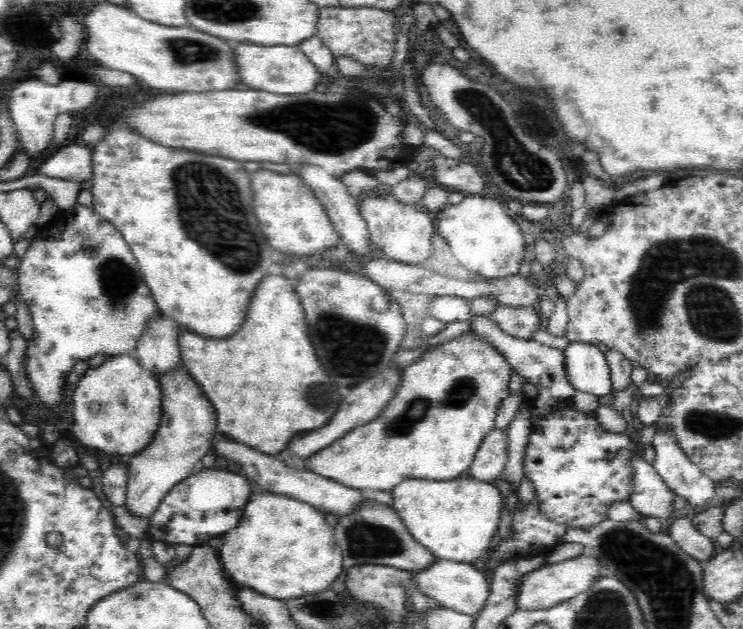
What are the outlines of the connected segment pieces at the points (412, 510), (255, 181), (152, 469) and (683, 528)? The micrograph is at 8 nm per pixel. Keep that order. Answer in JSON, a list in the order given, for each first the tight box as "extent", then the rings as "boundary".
[{"extent":[391,476,502,563],"boundary":[[[460,476],[445,481],[430,481],[426,479],[405,479],[400,485],[391,490],[393,508],[410,534],[420,544],[423,544],[438,559],[447,561],[472,563],[472,560],[480,560],[480,554],[486,552],[495,531],[502,512],[502,496],[493,482],[479,481],[472,477],[465,479]]]},{"extent":[252,170,341,256],"boundary":[[[258,170],[252,174],[252,190],[259,230],[277,255],[310,256],[341,244],[324,205],[298,175]]]},{"extent":[125,365,217,518],"boundary":[[[180,365],[174,371],[157,378],[162,391],[162,416],[161,421],[150,444],[140,453],[129,455],[126,458],[128,469],[125,506],[132,516],[138,518],[151,518],[154,511],[162,503],[162,499],[185,477],[197,472],[201,458],[212,453],[213,434],[217,432],[217,414],[209,398],[201,392],[201,387],[189,375],[190,372]]]},{"extent":[668,518,717,563],"boundary":[[[675,518],[668,533],[680,548],[701,563],[707,561],[717,550],[716,541],[702,534],[692,523],[692,519]]]}]

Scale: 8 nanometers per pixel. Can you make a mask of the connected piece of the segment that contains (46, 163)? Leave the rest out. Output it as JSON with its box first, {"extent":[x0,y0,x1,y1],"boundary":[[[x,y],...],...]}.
{"extent":[35,144,91,183],"boundary":[[[71,144],[58,148],[58,151],[51,156],[46,157],[41,165],[35,170],[36,173],[48,176],[50,178],[61,178],[64,180],[82,183],[85,180],[91,179],[91,146]]]}

